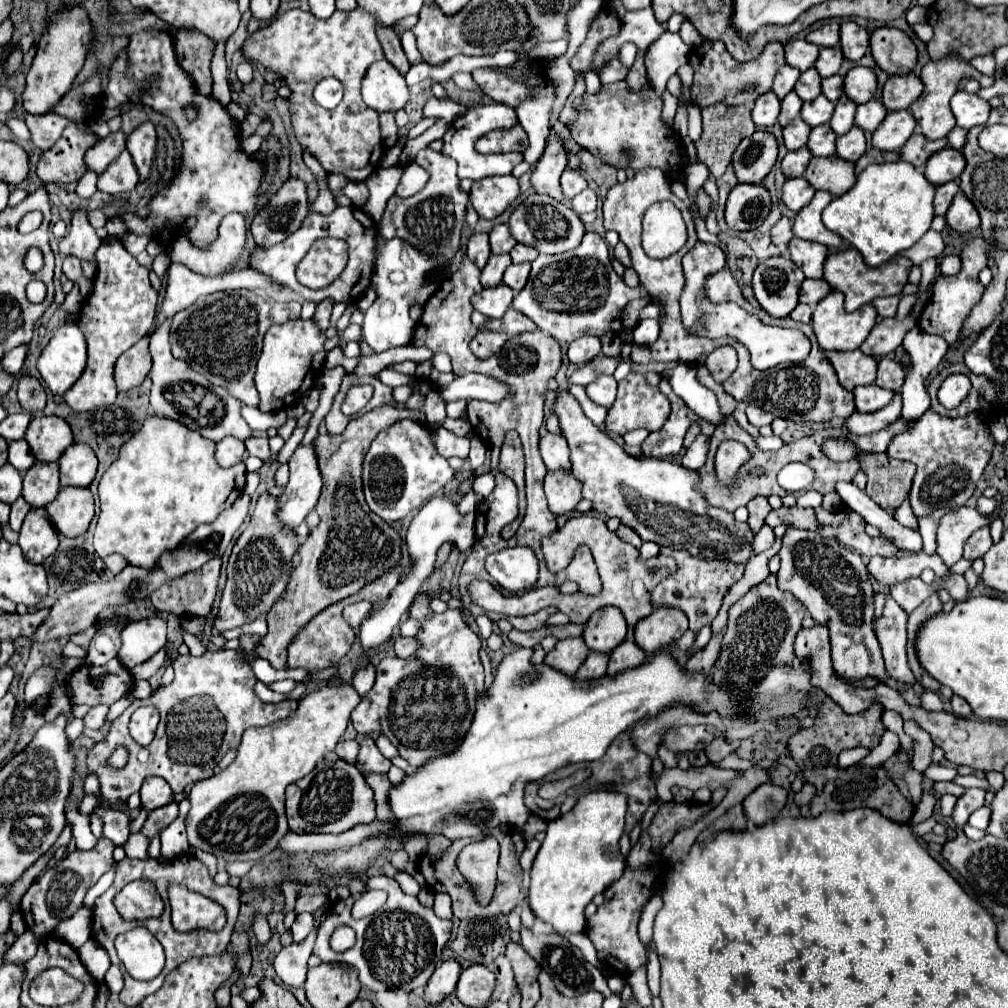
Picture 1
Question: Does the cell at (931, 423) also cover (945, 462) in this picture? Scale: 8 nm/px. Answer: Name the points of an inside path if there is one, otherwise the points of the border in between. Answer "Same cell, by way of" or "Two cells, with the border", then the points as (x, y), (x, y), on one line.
Same cell, by way of (942, 442)

